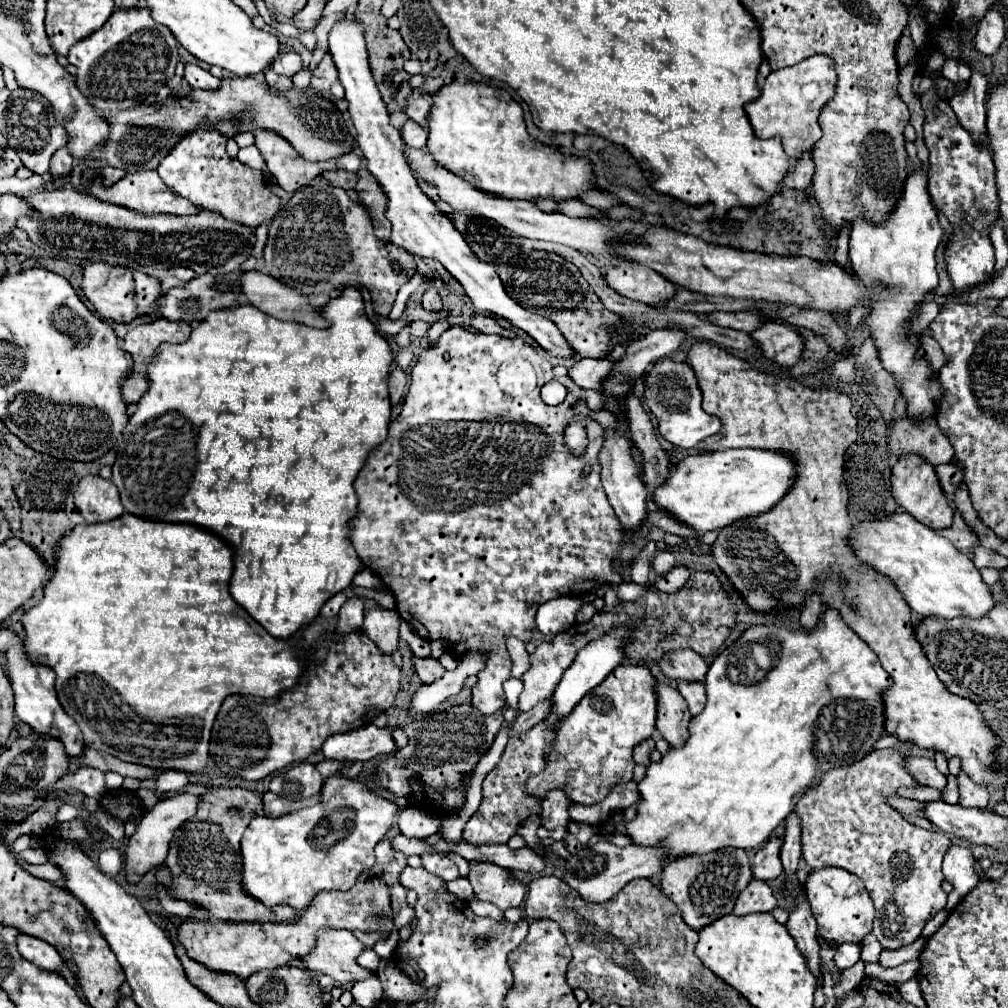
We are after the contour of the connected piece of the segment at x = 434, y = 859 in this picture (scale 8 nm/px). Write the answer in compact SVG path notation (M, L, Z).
M428 852L428 854L422 854L420 858L422 858L424 870L428 870L430 874L440 876L446 882L458 878L458 868L448 856L440 856L438 852Z

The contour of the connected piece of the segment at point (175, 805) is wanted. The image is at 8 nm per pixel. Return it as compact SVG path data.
M176 794L170 798L160 800L154 808L150 808L144 818L140 820L140 826L136 828L136 832L130 836L126 850L124 850L124 872L126 872L126 882L128 884L138 884L142 880L142 876L146 872L150 872L152 868L160 866L166 858L168 852L168 840L172 840L172 832L176 832L176 828L192 818L196 812L196 796L192 794Z

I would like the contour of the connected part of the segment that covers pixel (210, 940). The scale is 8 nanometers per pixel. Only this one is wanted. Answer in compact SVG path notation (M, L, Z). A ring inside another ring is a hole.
M376 848L376 864L372 870L360 874L358 882L348 892L320 892L312 900L312 908L302 912L302 918L292 924L236 924L236 922L198 922L190 920L178 928L178 942L186 954L208 970L234 974L246 980L254 972L286 966L312 950L316 932L322 928L348 928L348 930L400 930L414 918L414 908L406 902L406 888L398 876L406 868L406 856L390 848Z

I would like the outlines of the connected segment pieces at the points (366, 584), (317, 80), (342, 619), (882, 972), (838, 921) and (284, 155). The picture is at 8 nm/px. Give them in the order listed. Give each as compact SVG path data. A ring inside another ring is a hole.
M364 569L357 574L353 579L353 584L371 590L386 588L382 581L380 581L380 578L376 574L372 574L372 571L368 569Z
M330 54L322 58L318 68L312 72L312 90L320 92L322 96L330 96L330 86L338 80L338 70L334 66L334 60Z
M350 598L344 602L344 606L340 608L338 614L338 632L352 632L356 628L362 628L362 620L364 620L364 602L363 598Z
M912 960L912 962L906 962L898 968L884 968L880 964L868 964L866 966L866 976L876 976L884 982L890 982L890 984L896 984L900 986L900 982L906 982L906 980L912 980L916 978L918 974L918 968L920 968L920 962L918 960Z
M822 868L808 876L806 894L812 908L812 916L818 924L818 934L826 942L862 942L872 932L875 908L870 894L862 888L862 880L844 872L842 868Z
M256 132L256 148L262 152L266 166L270 170L270 174L278 180L280 188L286 192L298 192L304 186L310 186L322 172L330 172L335 170L345 170L357 173L363 164L363 158L352 152L343 155L337 159L331 159L321 162L306 162L294 148L290 148L290 144L286 140L280 140L280 136L276 136L274 132Z

